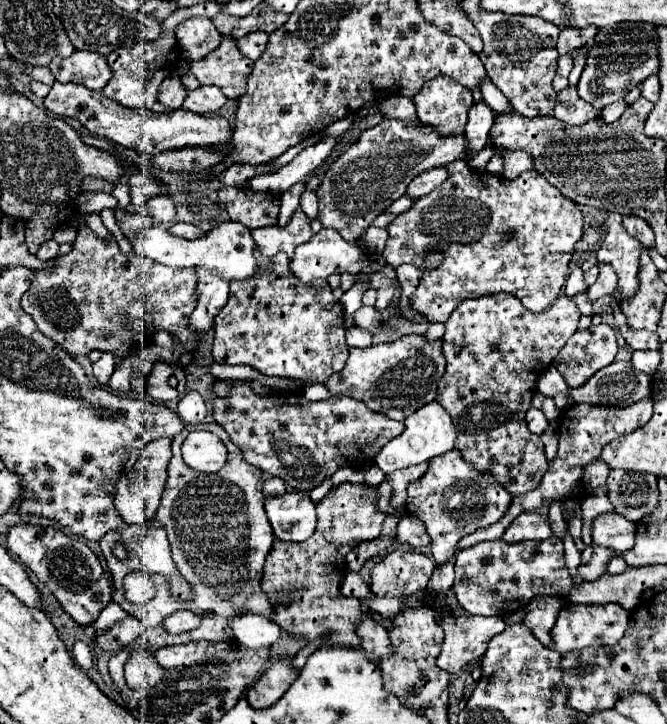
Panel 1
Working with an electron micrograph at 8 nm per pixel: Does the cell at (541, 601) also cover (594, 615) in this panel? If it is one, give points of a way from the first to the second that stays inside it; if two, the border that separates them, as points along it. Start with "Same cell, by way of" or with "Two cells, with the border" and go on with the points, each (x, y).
Two cells, with the border (556, 648), (555, 640), (552, 638), (551, 631), (553, 625), (556, 623), (557, 617), (559, 616), (560, 610), (565, 606), (565, 603)

